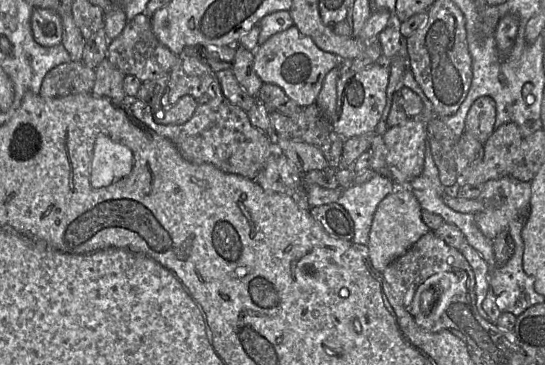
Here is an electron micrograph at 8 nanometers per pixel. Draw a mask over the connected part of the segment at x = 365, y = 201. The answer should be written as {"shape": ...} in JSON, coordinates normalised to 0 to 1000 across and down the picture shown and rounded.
{"shape":[[[620,460],[613,471],[620,512],[629,518],[618,556],[639,581],[648,608],[646,660],[673,671],[692,564],[728,507],[716,488],[694,477],[675,499],[653,507],[648,504],[651,474],[642,460]]]}

